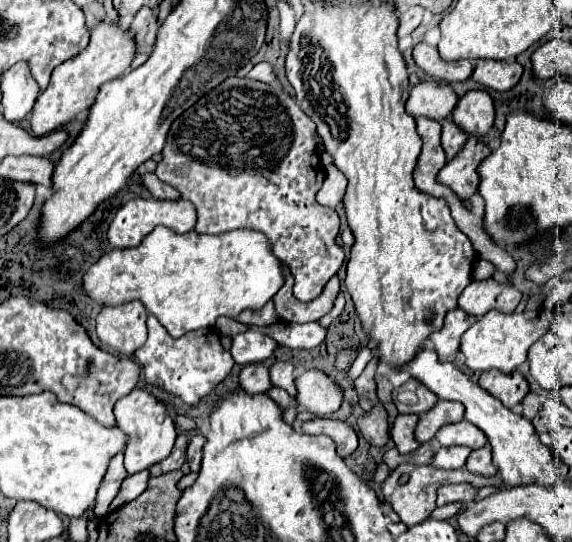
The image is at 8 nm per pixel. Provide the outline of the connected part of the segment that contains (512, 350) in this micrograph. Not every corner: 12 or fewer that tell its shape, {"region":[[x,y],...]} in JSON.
{"region":[[546,309],[488,311],[462,335],[472,371],[512,373],[546,333]]}

